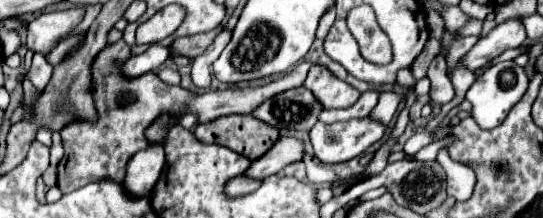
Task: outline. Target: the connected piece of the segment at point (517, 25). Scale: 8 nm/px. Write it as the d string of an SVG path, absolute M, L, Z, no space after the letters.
M512 17L512 19L496 25L494 31L490 31L490 35L486 35L484 39L478 39L478 43L464 55L462 63L470 71L474 71L474 69L482 67L486 61L500 55L502 51L524 45L524 41L526 41L524 23L520 17Z

